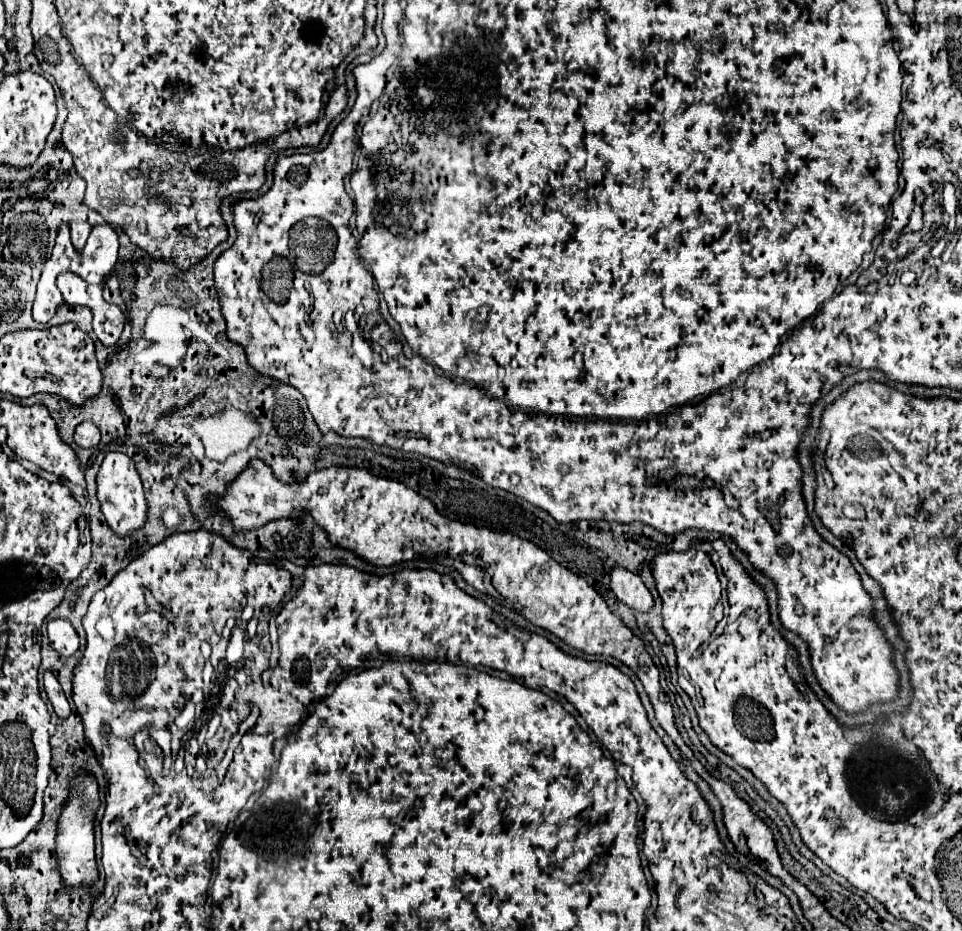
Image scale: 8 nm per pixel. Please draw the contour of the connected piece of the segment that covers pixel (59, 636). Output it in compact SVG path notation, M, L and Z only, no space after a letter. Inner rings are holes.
M64 618L48 622L48 638L52 648L62 656L72 656L78 650L78 634Z

